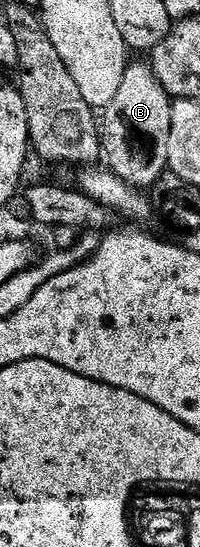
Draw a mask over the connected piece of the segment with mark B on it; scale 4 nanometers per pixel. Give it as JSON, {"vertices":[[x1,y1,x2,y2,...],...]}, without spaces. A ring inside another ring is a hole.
{"vertices":[[130,62,126,66,119,90,115,92,113,100,103,108,99,130,104,166,127,185,138,189,152,188,157,178,165,174,169,165,167,141,171,141,173,105,174,100,159,85,148,62],[133,139,141,139,141,147,133,143]]}

